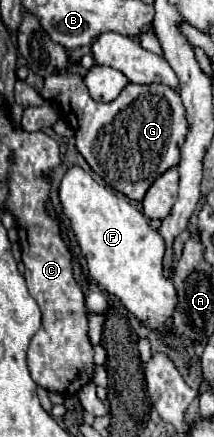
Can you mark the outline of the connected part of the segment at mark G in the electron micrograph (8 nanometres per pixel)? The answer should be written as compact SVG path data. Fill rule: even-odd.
M66 70L47 75L39 95L45 101L57 103L61 117L67 117L73 123L77 149L89 167L115 191L135 201L143 199L149 185L161 173L179 163L179 149L187 135L187 121L179 93L169 87L129 83L115 101L99 103L91 98L83 77Z

